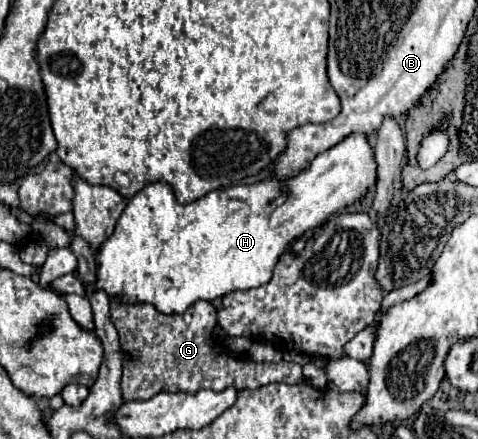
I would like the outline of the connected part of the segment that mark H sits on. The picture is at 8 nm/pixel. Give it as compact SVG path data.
M350 135L348 139L344 139L342 143L338 143L336 147L320 153L310 169L302 171L298 177L294 179L288 179L286 183L278 183L274 179L268 179L268 181L260 181L256 185L236 185L236 187L228 187L228 189L216 189L216 191L210 191L208 195L204 195L202 199L196 199L188 205L182 205L176 201L176 195L174 195L174 189L168 185L168 183L150 183L148 187L144 187L142 191L138 191L126 205L122 217L118 219L116 223L116 231L100 245L100 249L96 251L96 281L94 283L84 283L84 289L86 293L94 293L94 291L104 291L108 297L114 297L114 299L120 299L124 305L134 305L134 303L150 303L156 307L156 311L164 313L164 315L172 315L172 313L184 313L192 303L196 301L216 301L218 297L224 297L232 291L238 291L238 289L254 289L254 287L260 287L264 283L270 281L272 277L272 269L280 257L280 253L288 247L288 243L292 243L294 239L298 239L298 235L304 235L306 231L314 231L318 225L322 225L332 213L344 209L346 205L354 203L356 199L360 199L368 187L372 187L376 183L376 161L374 161L374 153L372 153L372 147L368 143L368 139L364 135Z

